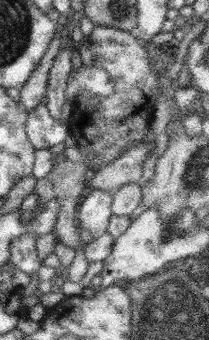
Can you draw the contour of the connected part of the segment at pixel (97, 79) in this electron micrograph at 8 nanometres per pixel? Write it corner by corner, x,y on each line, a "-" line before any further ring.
83,64
74,73
69,73
65,97
71,106
75,105
76,97
83,97
83,92
95,94
97,97
106,97
113,94
115,89
111,76
98,66

